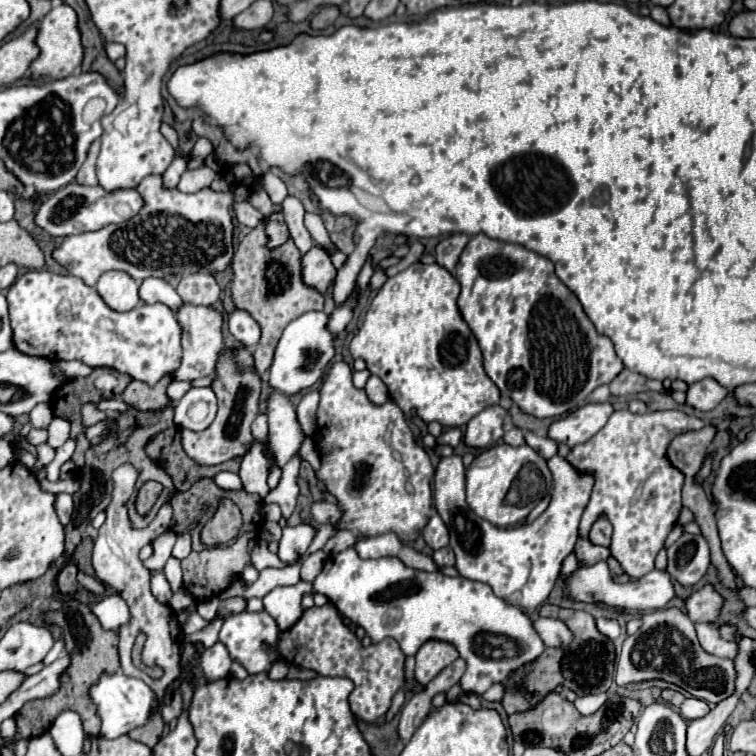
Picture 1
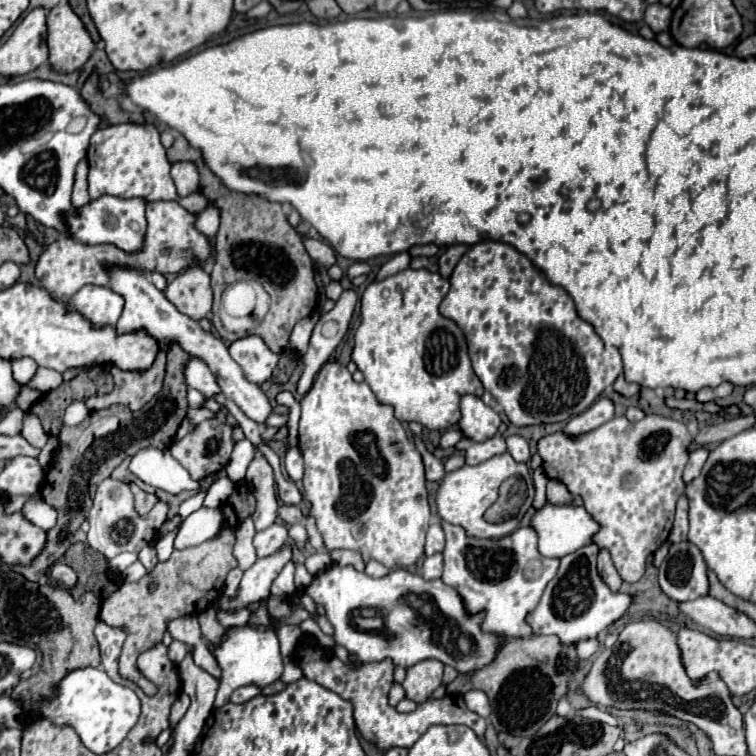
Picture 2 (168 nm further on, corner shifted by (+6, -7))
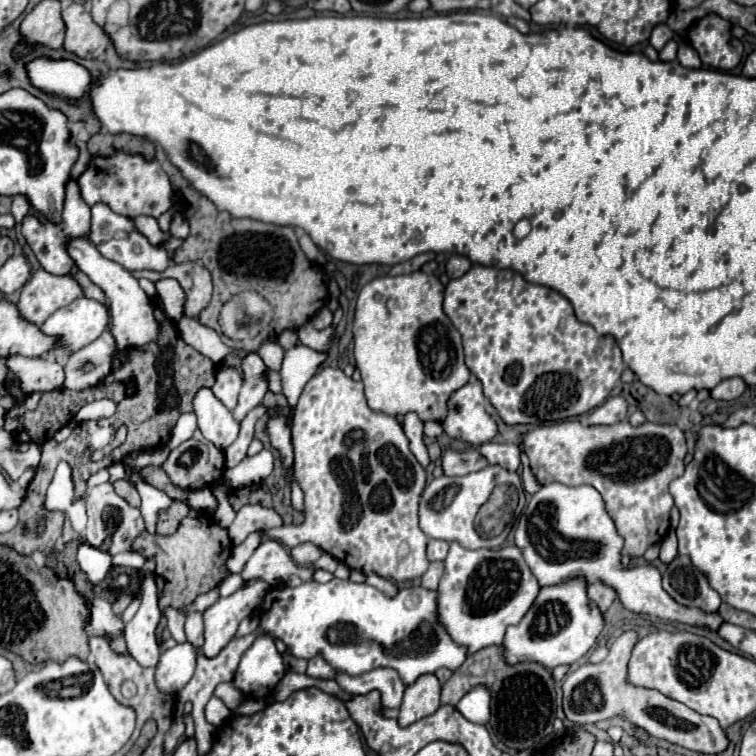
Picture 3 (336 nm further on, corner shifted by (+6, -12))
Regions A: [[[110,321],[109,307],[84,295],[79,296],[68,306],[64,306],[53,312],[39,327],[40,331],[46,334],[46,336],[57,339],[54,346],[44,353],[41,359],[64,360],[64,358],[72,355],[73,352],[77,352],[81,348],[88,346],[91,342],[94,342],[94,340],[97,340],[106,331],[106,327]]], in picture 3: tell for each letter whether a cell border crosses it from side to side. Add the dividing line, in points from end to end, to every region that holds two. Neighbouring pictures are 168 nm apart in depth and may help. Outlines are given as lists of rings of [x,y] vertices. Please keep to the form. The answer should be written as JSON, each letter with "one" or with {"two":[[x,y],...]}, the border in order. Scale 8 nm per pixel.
{"A":"one"}

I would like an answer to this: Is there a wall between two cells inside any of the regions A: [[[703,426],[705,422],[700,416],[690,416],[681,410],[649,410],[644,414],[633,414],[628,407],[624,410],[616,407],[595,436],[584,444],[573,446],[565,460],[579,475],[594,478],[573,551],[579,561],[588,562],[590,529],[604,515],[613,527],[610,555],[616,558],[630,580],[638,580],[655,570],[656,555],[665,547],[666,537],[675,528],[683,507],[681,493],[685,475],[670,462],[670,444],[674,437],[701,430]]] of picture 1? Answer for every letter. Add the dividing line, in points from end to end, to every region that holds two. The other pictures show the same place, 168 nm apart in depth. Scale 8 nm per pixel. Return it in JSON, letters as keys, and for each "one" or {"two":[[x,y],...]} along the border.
{"A":"one"}

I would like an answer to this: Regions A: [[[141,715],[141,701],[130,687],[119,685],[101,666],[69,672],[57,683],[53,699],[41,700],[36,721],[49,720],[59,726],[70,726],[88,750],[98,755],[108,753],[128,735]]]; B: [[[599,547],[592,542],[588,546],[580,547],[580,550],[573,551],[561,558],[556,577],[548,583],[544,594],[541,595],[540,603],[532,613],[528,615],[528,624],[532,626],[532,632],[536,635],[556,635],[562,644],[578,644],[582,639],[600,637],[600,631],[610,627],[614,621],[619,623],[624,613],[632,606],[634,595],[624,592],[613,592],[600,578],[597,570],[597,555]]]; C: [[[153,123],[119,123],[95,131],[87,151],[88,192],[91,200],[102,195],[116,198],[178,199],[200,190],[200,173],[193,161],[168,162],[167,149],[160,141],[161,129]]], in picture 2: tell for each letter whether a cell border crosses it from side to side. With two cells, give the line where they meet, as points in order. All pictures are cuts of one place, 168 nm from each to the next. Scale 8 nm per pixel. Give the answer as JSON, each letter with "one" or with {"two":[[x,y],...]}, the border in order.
{"A":"one","B":"one","C":{"two":[[171,163],[170,175],[178,195]]}}

